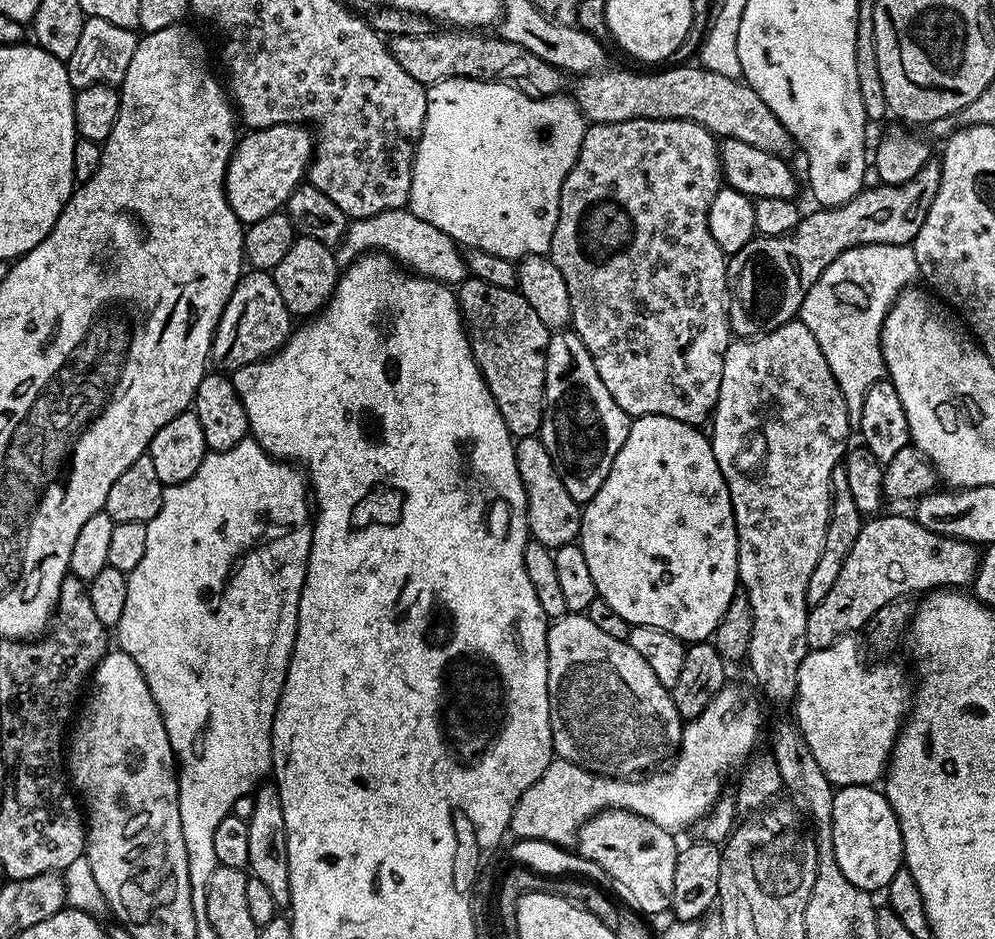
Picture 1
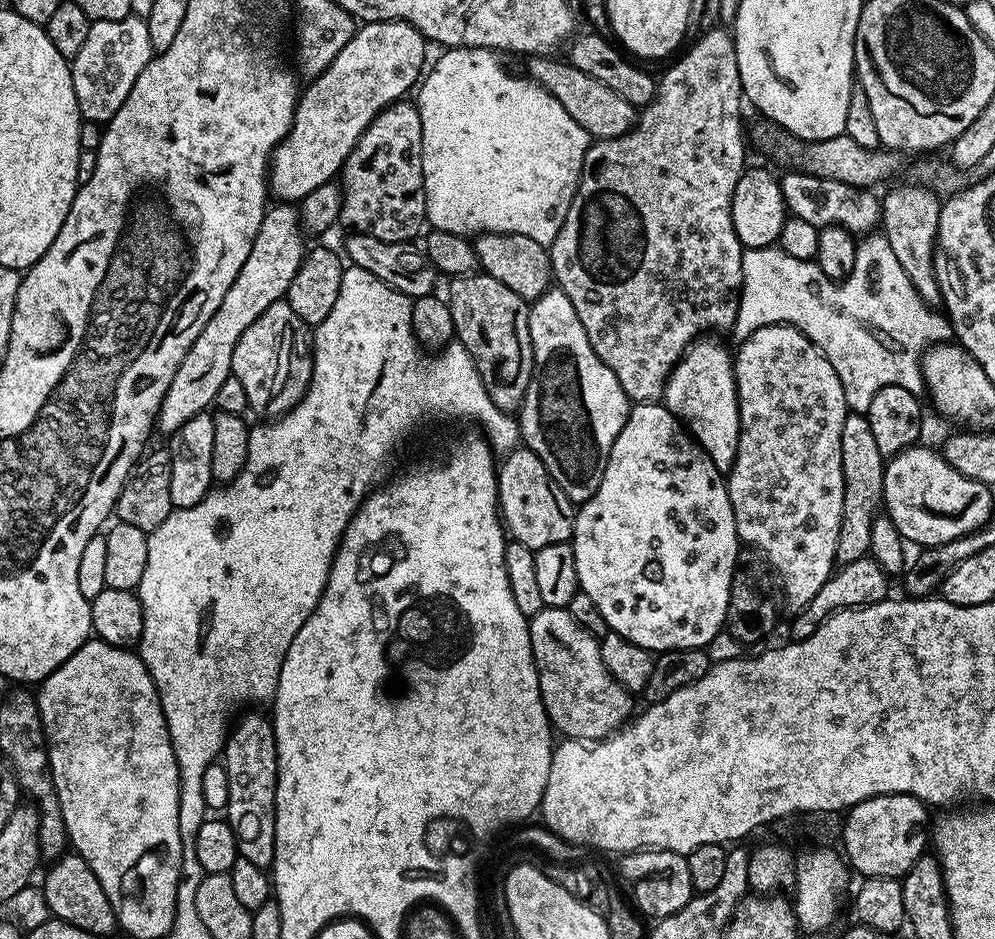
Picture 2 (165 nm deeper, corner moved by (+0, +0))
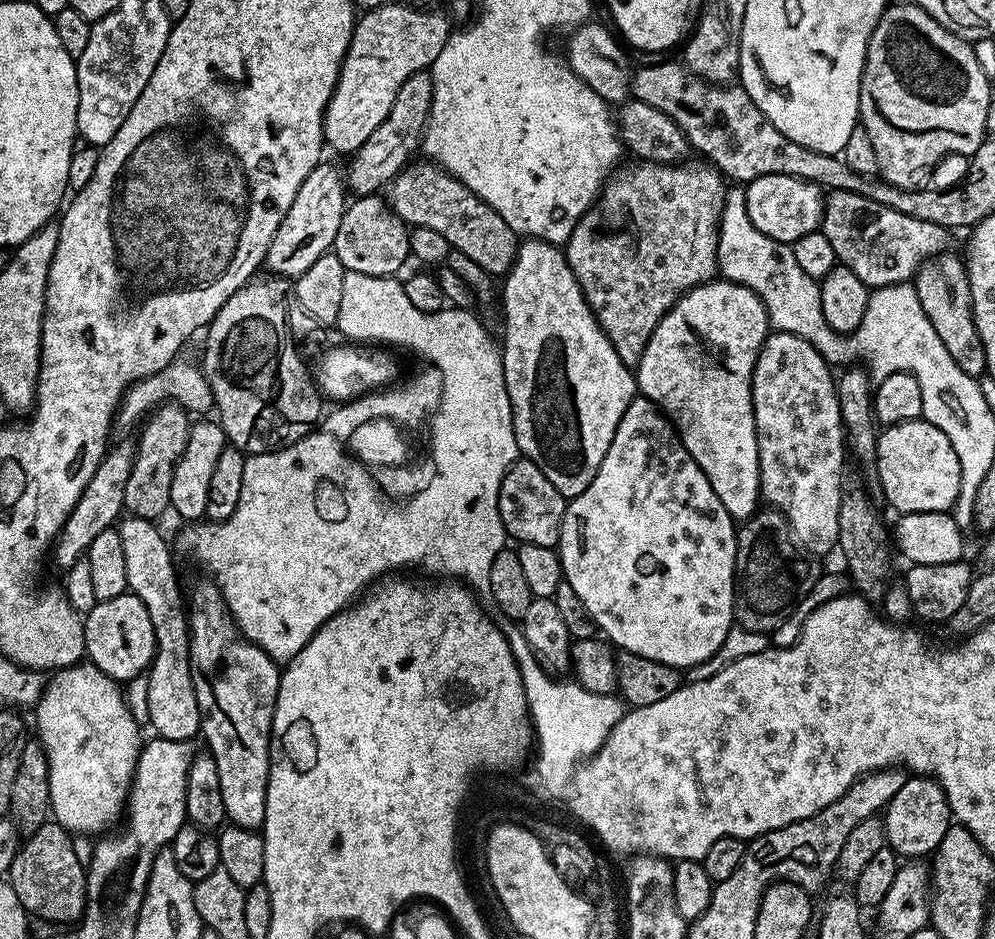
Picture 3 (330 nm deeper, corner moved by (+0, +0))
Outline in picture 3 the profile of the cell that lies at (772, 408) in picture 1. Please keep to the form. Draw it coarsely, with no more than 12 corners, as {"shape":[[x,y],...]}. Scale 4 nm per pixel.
{"shape":[[789,332],[752,375],[760,495],[813,557],[839,545],[833,369]]}

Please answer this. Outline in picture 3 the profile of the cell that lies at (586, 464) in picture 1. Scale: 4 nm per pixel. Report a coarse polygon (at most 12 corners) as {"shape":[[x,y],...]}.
{"shape":[[555,244],[504,284],[516,447],[582,494],[638,389]]}

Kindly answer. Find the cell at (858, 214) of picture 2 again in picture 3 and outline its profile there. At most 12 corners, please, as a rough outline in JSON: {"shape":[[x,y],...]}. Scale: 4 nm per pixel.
{"shape":[[832,190],[822,230],[870,290],[907,284],[949,229]]}

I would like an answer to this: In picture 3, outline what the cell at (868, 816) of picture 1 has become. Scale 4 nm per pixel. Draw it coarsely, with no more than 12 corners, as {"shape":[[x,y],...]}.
{"shape":[[913,775],[882,813],[897,857],[935,852],[954,817],[938,781]]}

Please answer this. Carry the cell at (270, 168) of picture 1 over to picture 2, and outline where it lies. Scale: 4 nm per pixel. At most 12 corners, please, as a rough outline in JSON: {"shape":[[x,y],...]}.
{"shape":[[364,22],[308,89],[268,162],[299,202],[341,171],[425,71],[424,35]]}

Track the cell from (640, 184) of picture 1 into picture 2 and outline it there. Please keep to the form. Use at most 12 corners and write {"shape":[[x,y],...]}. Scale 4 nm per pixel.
{"shape":[[733,33],[589,143],[555,283],[629,401],[731,329]]}

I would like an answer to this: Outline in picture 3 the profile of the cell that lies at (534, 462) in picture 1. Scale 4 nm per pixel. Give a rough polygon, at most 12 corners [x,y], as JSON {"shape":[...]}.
{"shape":[[532,460],[502,478],[498,510],[520,544],[556,548],[566,497]]}

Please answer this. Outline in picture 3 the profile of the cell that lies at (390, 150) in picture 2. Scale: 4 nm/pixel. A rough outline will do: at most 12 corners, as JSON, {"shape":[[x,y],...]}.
{"shape":[[385,201],[345,207],[332,251],[345,272],[395,277],[410,228]]}

